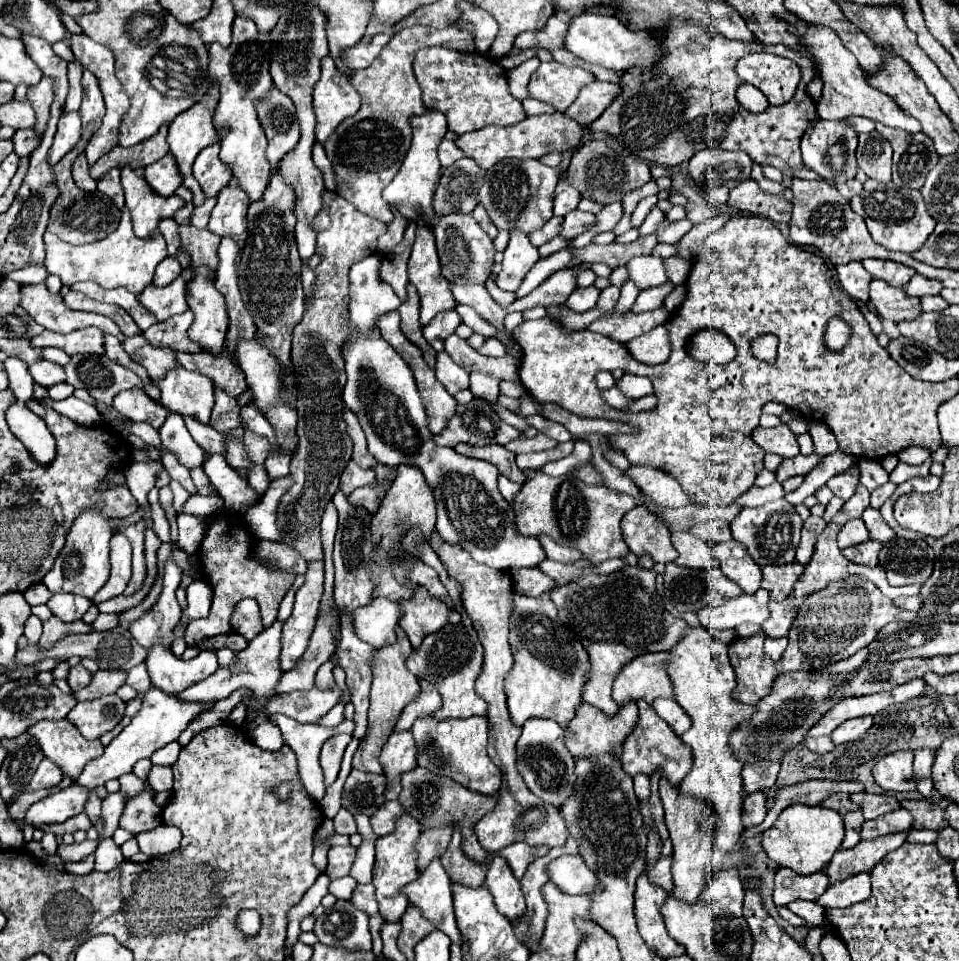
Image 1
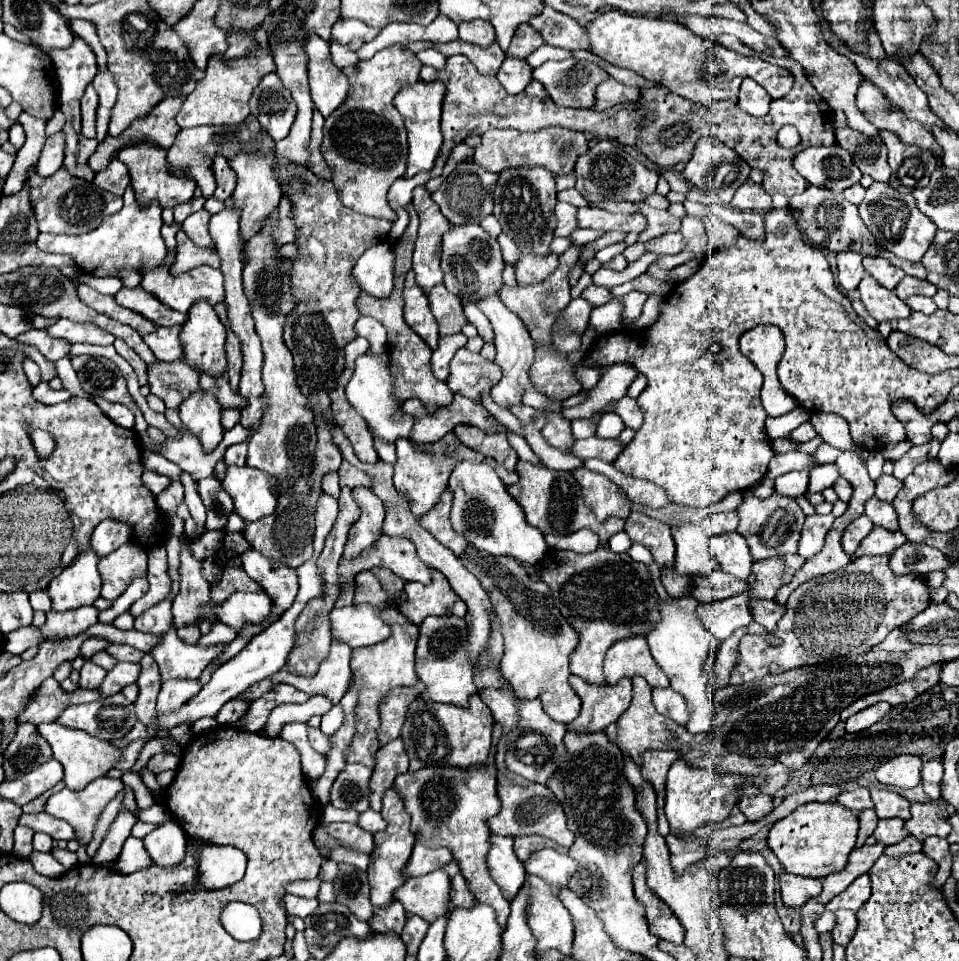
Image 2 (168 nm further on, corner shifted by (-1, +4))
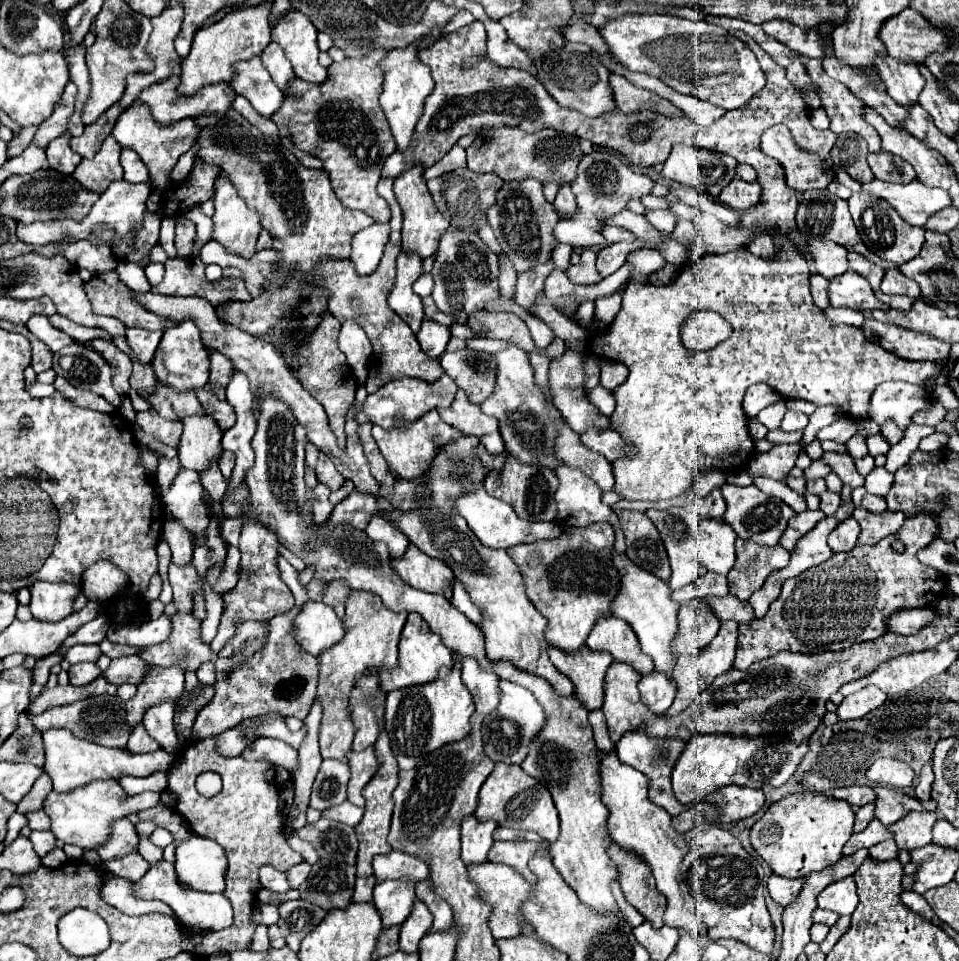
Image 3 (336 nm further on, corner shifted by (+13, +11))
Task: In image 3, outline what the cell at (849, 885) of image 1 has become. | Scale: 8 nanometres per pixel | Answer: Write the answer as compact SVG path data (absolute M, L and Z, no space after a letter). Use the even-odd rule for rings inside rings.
M852 876L830 884L818 896L818 908L832 910L838 916L850 916L856 910L856 906L858 906L858 894Z

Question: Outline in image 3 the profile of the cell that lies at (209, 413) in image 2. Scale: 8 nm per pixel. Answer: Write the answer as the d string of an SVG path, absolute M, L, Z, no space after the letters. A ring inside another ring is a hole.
M192 416L184 418L184 434L178 448L178 458L184 468L204 472L210 462L222 456L222 432L212 420L212 416Z

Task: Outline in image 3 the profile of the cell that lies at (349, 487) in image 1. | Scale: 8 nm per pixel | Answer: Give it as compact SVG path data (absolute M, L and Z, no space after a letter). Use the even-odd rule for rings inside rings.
M324 452L318 454L318 464L316 464L316 478L318 482L326 484L332 492L336 492L342 484L344 484L344 478L342 474L336 470L334 462L330 460L330 456L326 456Z

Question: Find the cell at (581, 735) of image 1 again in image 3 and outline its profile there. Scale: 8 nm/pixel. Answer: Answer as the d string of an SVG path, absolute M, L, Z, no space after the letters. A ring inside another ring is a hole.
M550 646L548 654L552 664L572 680L574 692L582 698L584 706L588 710L600 708L604 702L604 674L614 660L610 652L596 652L588 646L578 652L564 652Z

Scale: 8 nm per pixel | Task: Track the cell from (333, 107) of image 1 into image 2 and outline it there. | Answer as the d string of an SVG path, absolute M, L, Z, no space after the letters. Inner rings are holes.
M308 39L306 43L308 51L308 79L310 79L310 91L312 101L316 109L328 117L334 113L348 97L350 83L348 77L332 63L330 59L330 43L316 39Z

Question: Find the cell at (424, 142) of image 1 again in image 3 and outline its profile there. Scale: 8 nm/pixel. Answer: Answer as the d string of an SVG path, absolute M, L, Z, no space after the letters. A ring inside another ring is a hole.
M408 44L406 48L390 50L386 54L386 58L382 58L380 66L384 70L384 92L380 96L380 106L386 112L392 134L396 138L396 144L402 150L412 140L414 126L416 126L416 122L422 114L422 108L424 108L424 100L434 90L434 80L430 76L430 68L426 68L426 64L420 62L418 50L414 44Z

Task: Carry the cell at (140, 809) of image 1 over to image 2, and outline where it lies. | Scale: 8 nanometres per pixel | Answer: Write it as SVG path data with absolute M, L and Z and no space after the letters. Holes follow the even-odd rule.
M154 803L154 805L148 807L148 809L140 809L136 817L138 817L138 821L142 821L142 823L154 823L154 825L160 825L160 823L164 823L164 821L170 819L170 817L168 817L168 809L166 809L162 803Z

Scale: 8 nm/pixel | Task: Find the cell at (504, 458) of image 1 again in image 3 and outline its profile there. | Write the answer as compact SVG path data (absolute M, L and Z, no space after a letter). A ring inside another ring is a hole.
M458 390L454 402L448 408L440 408L438 414L456 430L478 436L490 454L504 452L504 440L498 432L498 420L484 414L478 404L472 404L464 390Z

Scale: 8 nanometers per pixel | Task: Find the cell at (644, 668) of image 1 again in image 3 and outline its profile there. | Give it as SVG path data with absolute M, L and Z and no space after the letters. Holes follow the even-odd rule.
M602 616L590 630L586 646L590 650L610 652L614 660L634 666L640 674L650 674L654 670L650 656L640 650L640 642L630 624L616 616Z

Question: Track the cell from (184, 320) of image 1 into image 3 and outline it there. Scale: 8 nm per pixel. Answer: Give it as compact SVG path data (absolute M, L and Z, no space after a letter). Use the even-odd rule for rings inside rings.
M128 328L126 330L126 340L128 346L132 348L132 352L136 354L140 364L150 364L150 360L154 358L154 350L158 348L162 338L162 332L150 332L150 330L142 330L142 328Z

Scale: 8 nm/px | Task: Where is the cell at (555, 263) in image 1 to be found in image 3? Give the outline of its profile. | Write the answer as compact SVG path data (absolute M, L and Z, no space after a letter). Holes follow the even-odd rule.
M596 150L582 158L578 166L578 178L572 184L572 192L578 200L578 214L576 218L570 218L566 222L558 222L554 228L554 234L558 242L570 244L570 246L606 246L606 238L602 236L602 228L606 218L622 212L628 204L628 200L640 200L642 196L652 192L654 182L646 178L640 172L634 172L614 150L602 152Z

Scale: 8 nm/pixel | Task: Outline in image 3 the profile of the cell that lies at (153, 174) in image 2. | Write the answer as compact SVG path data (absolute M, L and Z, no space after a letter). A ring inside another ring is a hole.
M136 102L132 104L128 110L122 112L122 116L118 118L114 130L112 130L112 136L120 142L120 146L124 148L132 148L138 152L138 156L142 158L142 162L148 166L150 170L150 178L152 178L152 184L154 184L154 192L160 194L164 192L164 188L168 186L170 178L168 178L168 172L174 168L174 164L178 162L178 158L190 150L190 144L196 142L198 138L198 124L196 124L196 116L194 118L186 118L186 120L180 120L180 122L174 122L174 124L168 124L168 126L162 126L154 120L150 108L142 102Z

